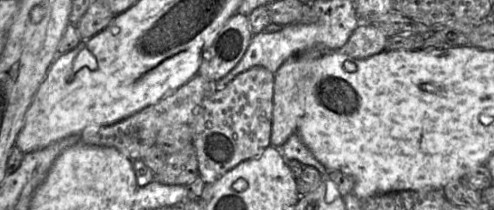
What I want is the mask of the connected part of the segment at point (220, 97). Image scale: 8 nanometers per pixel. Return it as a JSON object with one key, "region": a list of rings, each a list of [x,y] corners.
{"region":[[[254,66],[203,100],[190,126],[199,176],[206,185],[214,183],[239,163],[258,157],[271,146],[274,78],[275,73],[267,68]]]}

